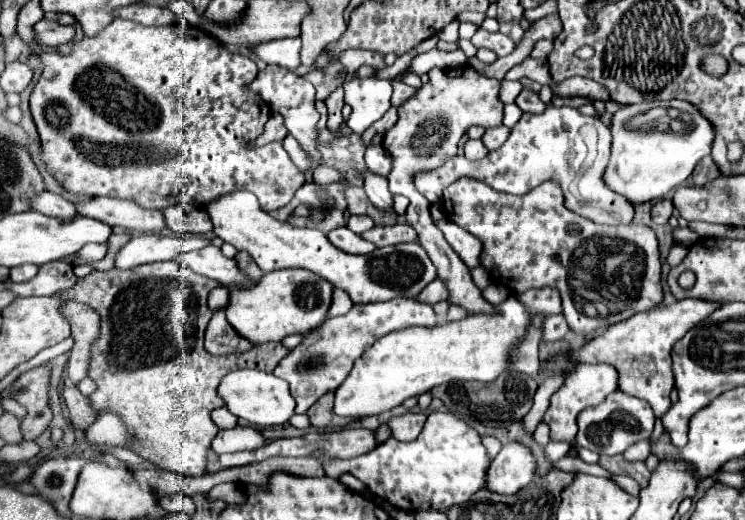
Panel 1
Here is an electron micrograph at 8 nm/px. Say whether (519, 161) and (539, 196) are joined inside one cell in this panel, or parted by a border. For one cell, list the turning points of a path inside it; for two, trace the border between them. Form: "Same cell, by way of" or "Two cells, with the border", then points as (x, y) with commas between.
Two cells, with the border (506, 193), (512, 195), (528, 194), (528, 191), (540, 186), (540, 183), (554, 180), (560, 183), (561, 190), (564, 192), (565, 206)

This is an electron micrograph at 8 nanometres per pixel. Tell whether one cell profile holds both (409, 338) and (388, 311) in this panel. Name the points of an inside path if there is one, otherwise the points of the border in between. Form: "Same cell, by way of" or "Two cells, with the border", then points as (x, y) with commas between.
Two cells, with the border (343, 383), (348, 378), (350, 371), (352, 371), (354, 363), (378, 339), (384, 338), (384, 335), (413, 326), (433, 327), (441, 322)

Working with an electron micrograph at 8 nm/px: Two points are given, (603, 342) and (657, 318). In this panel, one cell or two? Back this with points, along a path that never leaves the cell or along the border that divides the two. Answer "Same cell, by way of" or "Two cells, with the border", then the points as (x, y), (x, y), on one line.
Same cell, by way of (632, 345)

